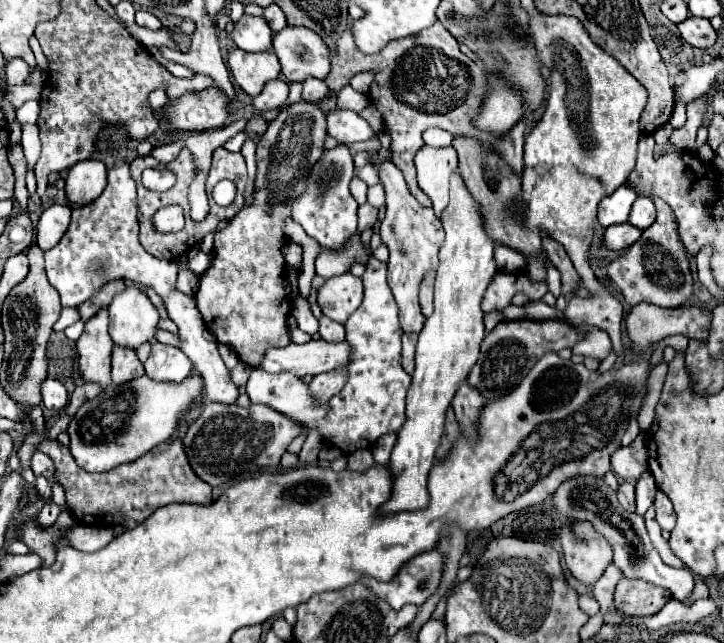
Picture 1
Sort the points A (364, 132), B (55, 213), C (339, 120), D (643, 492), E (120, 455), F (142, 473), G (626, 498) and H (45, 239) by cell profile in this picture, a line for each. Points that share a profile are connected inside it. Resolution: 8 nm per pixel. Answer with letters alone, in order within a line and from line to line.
A C
B H
D
E
F
G

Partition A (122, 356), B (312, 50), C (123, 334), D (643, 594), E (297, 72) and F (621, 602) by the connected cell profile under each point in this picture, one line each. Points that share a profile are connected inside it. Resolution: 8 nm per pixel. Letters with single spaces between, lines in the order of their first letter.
A
B E
C
D F

